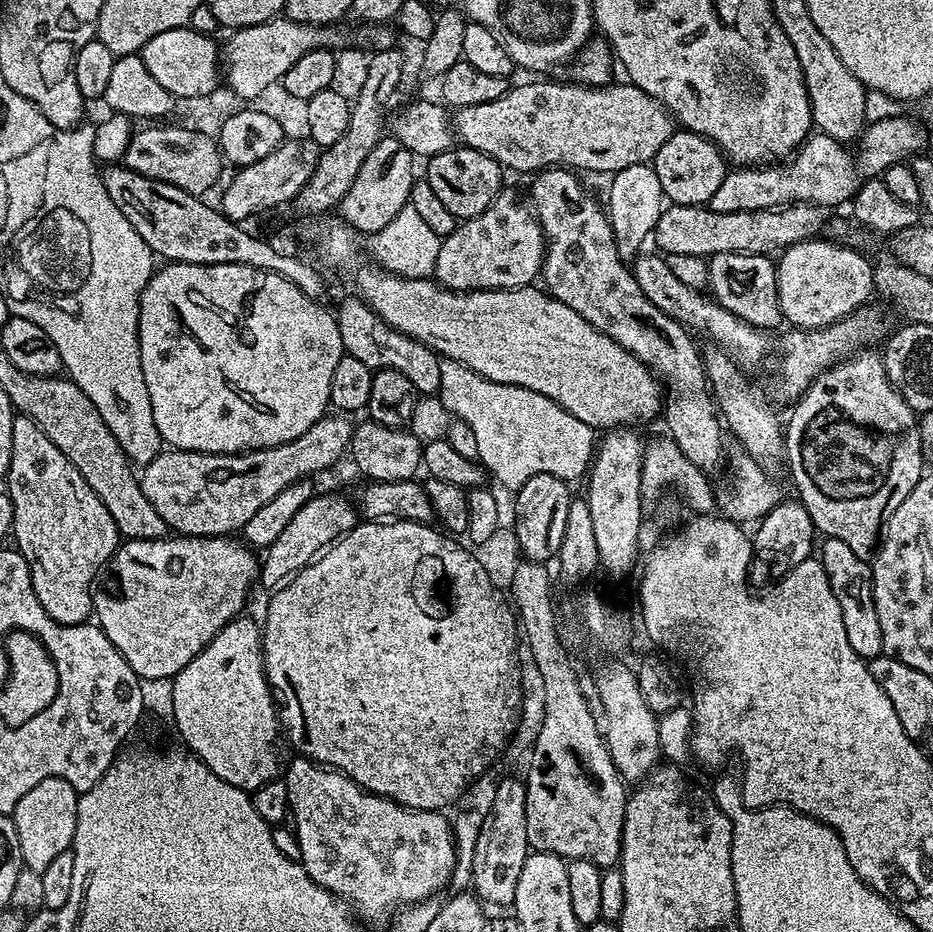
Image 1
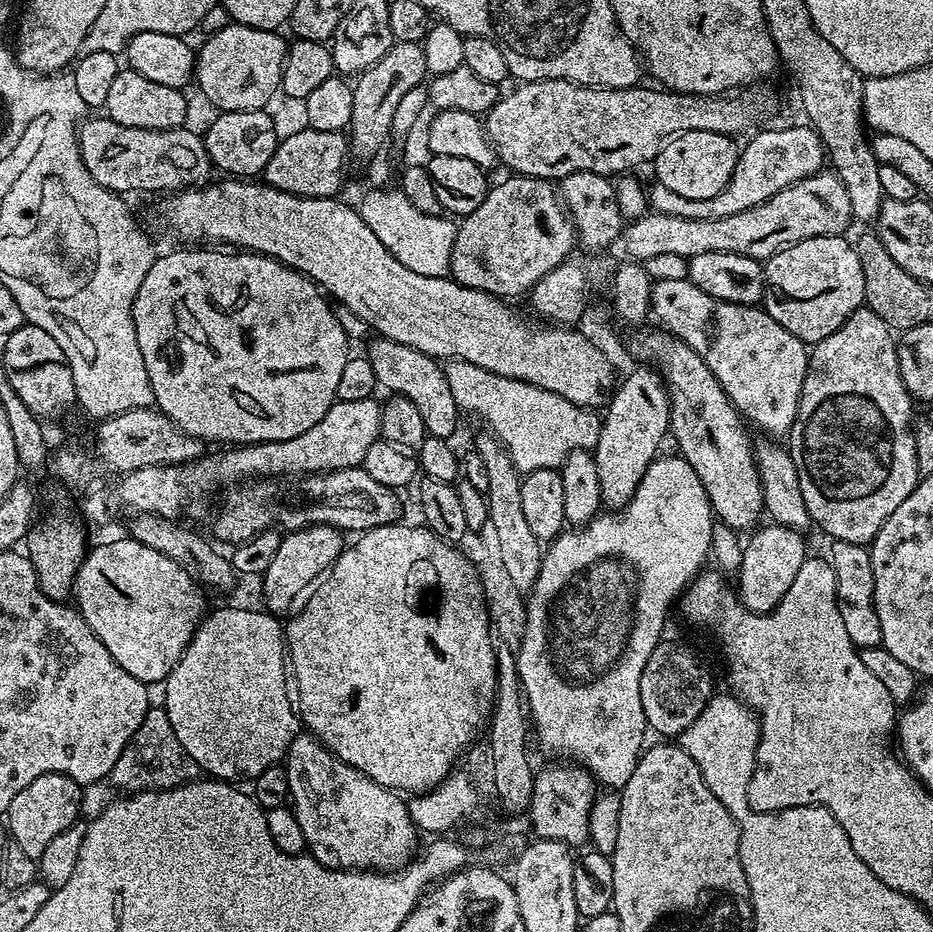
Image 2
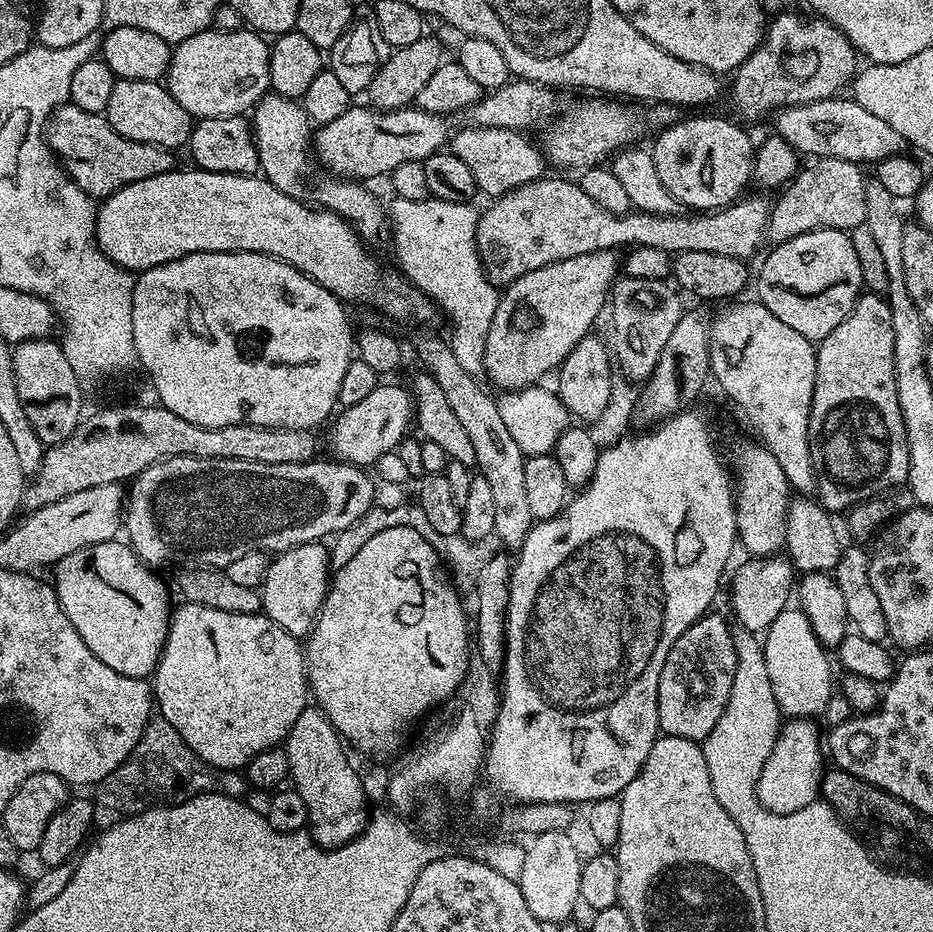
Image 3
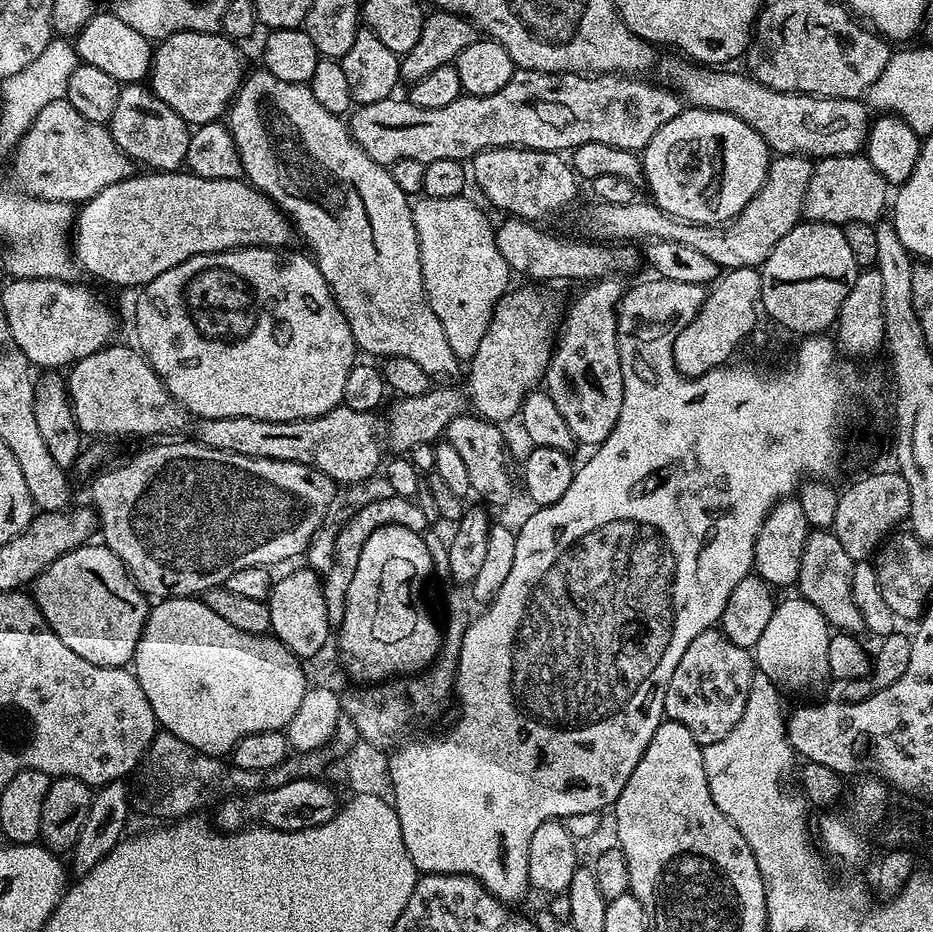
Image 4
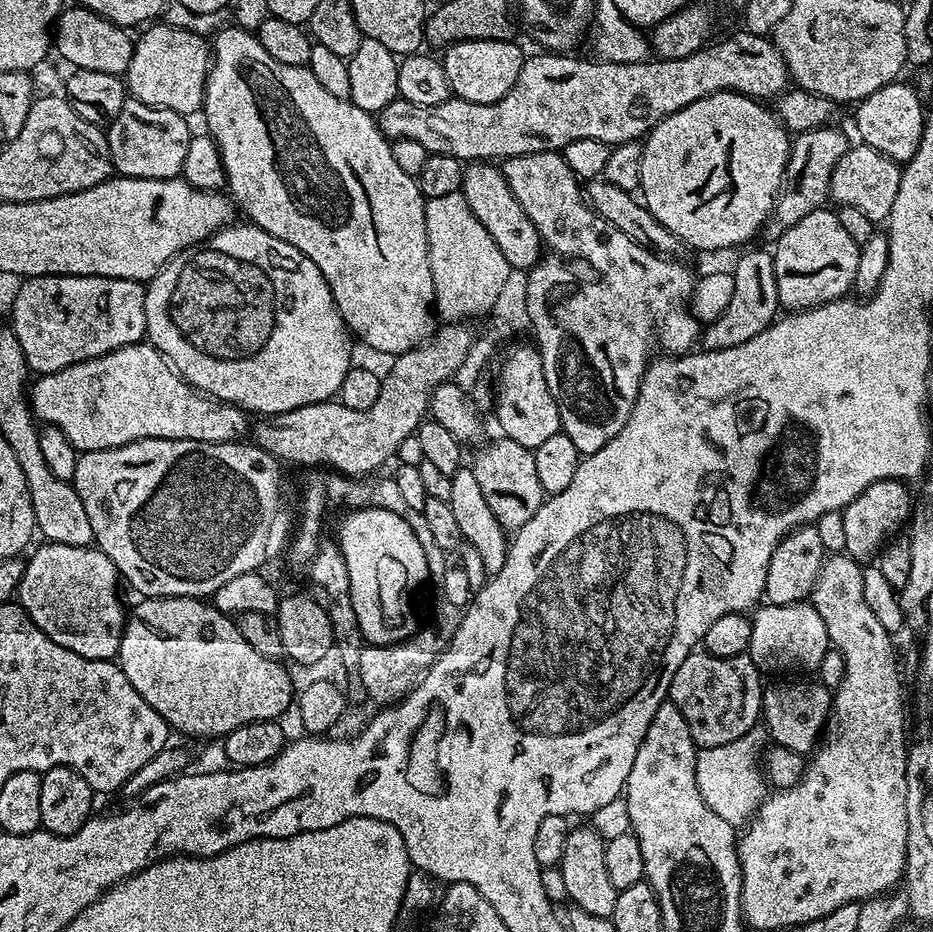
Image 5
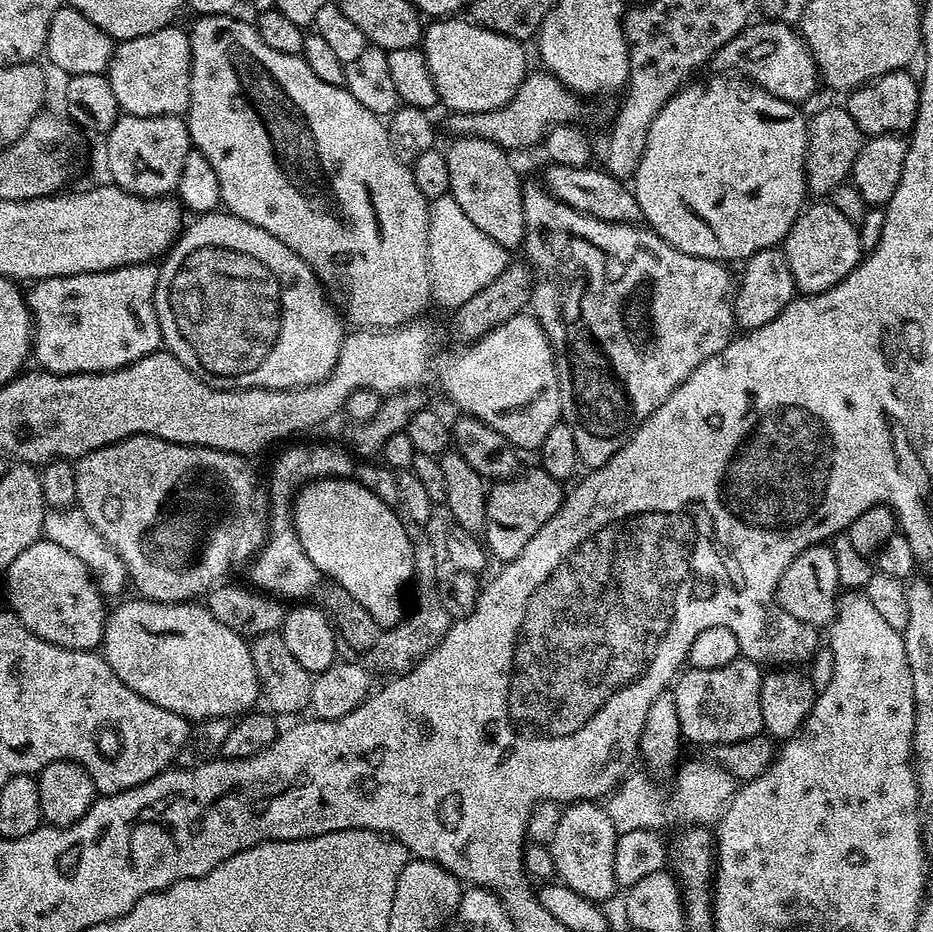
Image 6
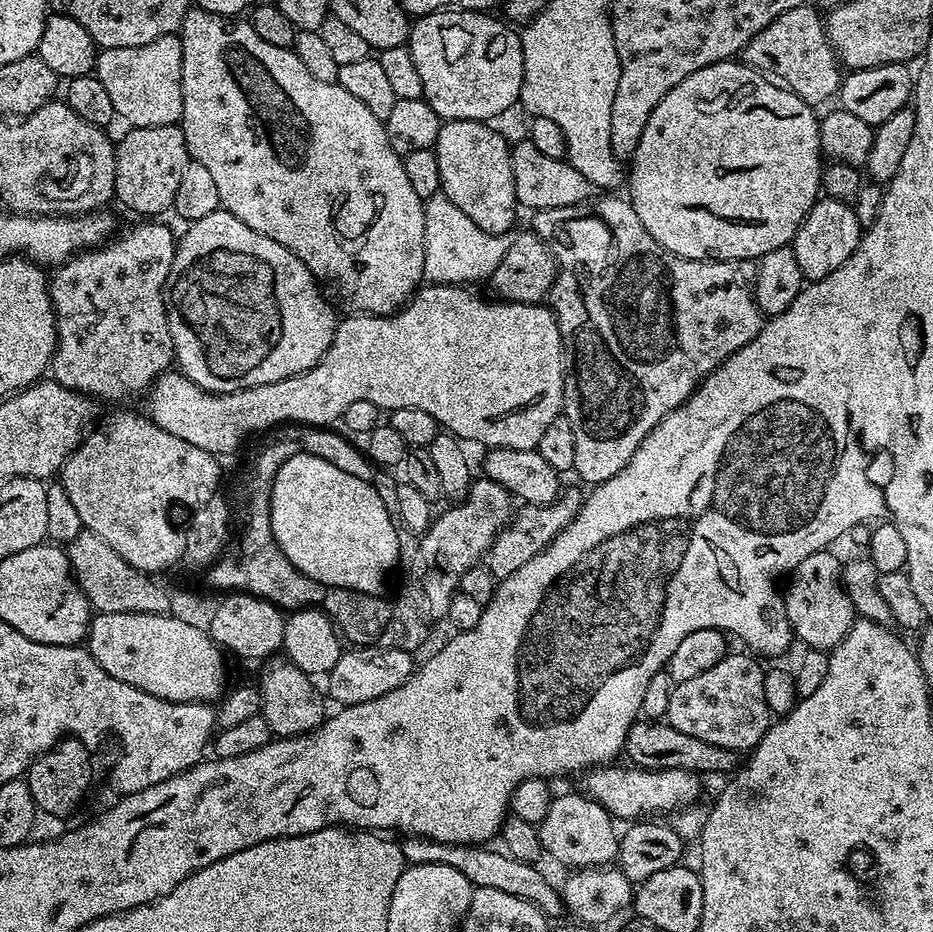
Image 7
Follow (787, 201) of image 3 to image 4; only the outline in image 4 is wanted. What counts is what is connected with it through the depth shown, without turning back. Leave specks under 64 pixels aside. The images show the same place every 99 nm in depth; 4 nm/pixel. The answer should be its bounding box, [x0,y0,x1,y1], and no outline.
[804,155,890,224]

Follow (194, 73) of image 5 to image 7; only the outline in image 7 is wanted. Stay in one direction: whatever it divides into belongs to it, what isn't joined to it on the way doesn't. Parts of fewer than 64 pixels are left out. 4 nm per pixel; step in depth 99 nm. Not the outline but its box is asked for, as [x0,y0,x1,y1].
[94,35,182,128]

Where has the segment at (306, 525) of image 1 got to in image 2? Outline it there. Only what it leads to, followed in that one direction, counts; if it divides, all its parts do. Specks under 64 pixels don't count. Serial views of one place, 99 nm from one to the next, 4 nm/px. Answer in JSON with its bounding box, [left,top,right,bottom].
[262,524,346,614]

